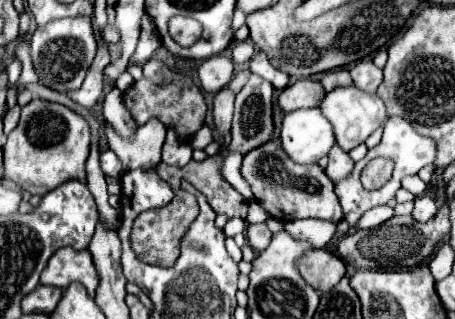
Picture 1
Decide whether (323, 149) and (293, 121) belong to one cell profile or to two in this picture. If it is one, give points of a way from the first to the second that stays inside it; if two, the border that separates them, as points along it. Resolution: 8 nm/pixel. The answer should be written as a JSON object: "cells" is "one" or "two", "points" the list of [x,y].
{"cells":"one","points":[[307,137]]}

